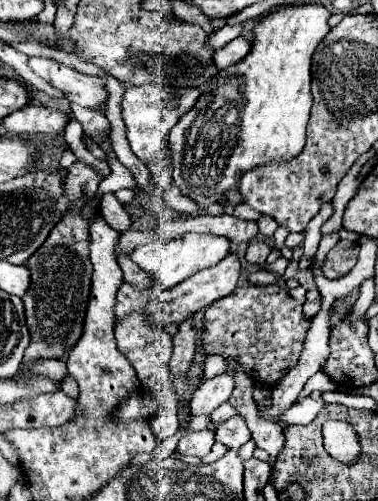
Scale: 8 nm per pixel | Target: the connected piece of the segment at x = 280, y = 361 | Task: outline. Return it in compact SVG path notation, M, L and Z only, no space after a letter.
M279 285L239 287L229 297L207 307L203 315L201 351L205 355L241 357L241 367L255 385L271 389L297 365L309 323L311 317L303 313L303 305Z

